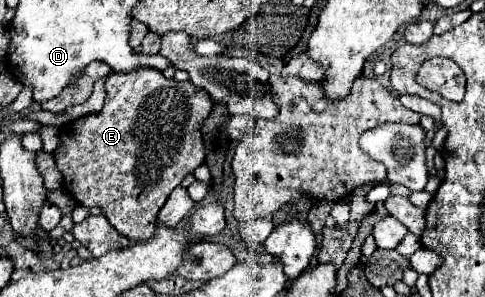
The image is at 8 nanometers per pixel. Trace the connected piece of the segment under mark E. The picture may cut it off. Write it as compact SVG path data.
M153 69L111 73L105 81L105 91L105 107L99 113L79 117L61 127L59 145L53 157L63 175L63 191L67 195L71 195L79 205L101 207L109 223L121 235L131 241L143 241L153 235L157 213L169 193L205 159L201 125L213 107L213 99L205 89L195 87L191 81L165 79L161 71Z

